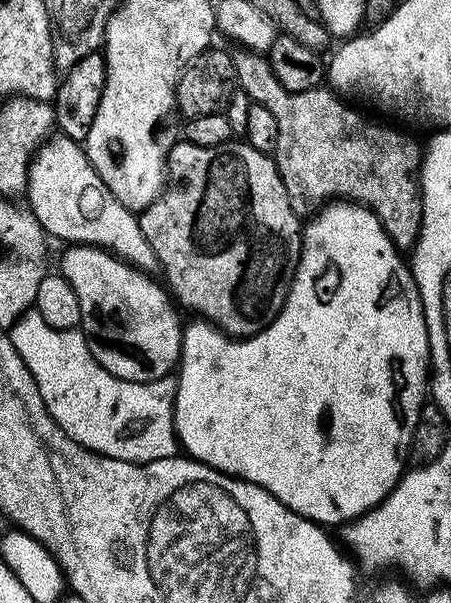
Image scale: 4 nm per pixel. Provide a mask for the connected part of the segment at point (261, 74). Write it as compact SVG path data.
M238 50L233 53L233 57L237 87L253 103L268 106L269 112L276 118L276 146L272 155L278 163L278 173L284 182L284 190L288 190L294 213L300 218L313 217L335 198L342 202L361 204L376 214L376 218L382 223L382 229L390 235L399 250L413 249L422 225L420 169L423 145L386 124L365 120L356 109L346 108L347 101L329 87L319 86L303 92L289 92L277 80L265 55Z

